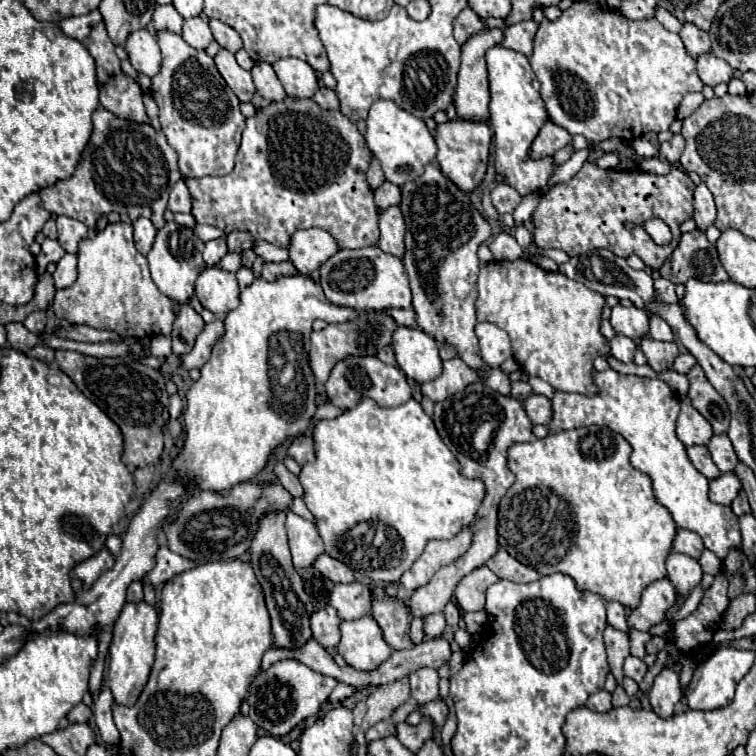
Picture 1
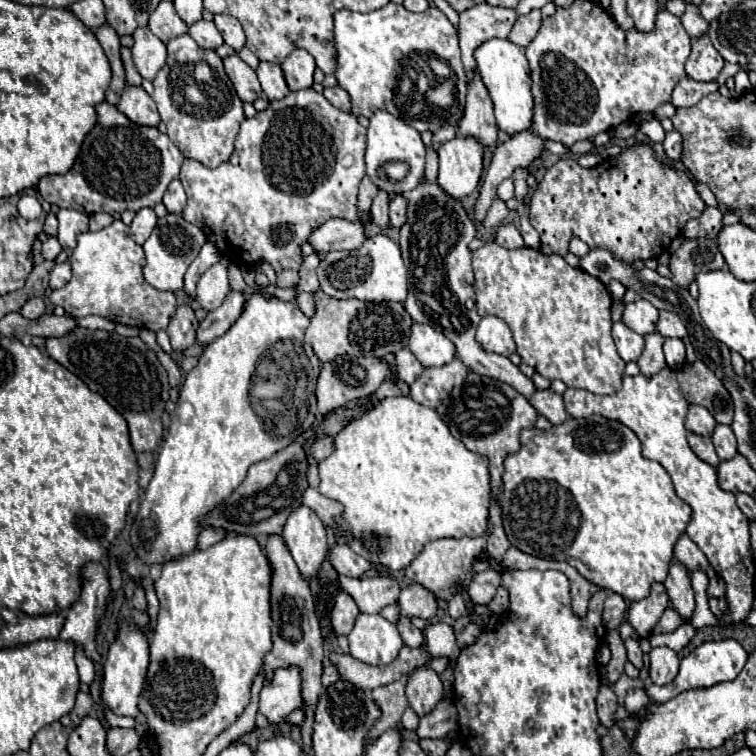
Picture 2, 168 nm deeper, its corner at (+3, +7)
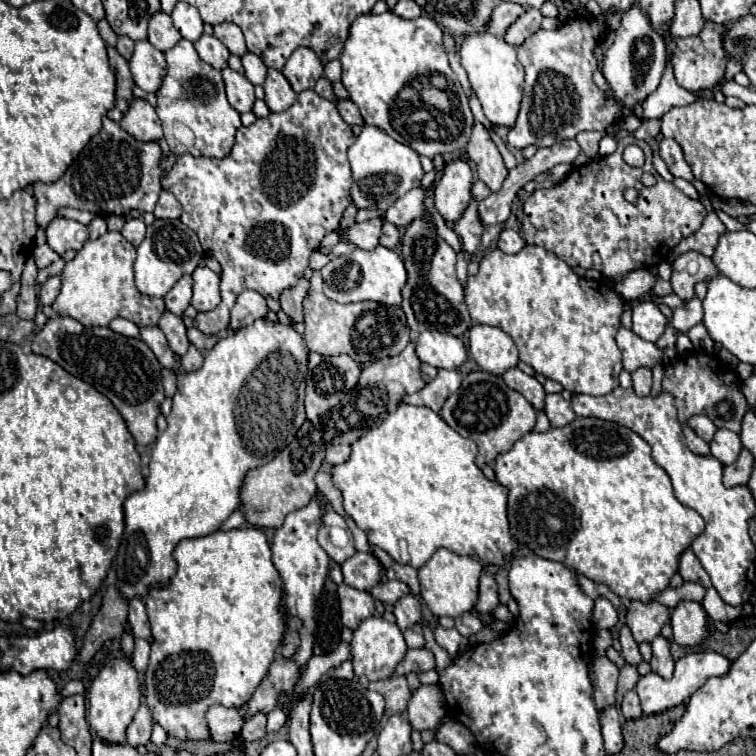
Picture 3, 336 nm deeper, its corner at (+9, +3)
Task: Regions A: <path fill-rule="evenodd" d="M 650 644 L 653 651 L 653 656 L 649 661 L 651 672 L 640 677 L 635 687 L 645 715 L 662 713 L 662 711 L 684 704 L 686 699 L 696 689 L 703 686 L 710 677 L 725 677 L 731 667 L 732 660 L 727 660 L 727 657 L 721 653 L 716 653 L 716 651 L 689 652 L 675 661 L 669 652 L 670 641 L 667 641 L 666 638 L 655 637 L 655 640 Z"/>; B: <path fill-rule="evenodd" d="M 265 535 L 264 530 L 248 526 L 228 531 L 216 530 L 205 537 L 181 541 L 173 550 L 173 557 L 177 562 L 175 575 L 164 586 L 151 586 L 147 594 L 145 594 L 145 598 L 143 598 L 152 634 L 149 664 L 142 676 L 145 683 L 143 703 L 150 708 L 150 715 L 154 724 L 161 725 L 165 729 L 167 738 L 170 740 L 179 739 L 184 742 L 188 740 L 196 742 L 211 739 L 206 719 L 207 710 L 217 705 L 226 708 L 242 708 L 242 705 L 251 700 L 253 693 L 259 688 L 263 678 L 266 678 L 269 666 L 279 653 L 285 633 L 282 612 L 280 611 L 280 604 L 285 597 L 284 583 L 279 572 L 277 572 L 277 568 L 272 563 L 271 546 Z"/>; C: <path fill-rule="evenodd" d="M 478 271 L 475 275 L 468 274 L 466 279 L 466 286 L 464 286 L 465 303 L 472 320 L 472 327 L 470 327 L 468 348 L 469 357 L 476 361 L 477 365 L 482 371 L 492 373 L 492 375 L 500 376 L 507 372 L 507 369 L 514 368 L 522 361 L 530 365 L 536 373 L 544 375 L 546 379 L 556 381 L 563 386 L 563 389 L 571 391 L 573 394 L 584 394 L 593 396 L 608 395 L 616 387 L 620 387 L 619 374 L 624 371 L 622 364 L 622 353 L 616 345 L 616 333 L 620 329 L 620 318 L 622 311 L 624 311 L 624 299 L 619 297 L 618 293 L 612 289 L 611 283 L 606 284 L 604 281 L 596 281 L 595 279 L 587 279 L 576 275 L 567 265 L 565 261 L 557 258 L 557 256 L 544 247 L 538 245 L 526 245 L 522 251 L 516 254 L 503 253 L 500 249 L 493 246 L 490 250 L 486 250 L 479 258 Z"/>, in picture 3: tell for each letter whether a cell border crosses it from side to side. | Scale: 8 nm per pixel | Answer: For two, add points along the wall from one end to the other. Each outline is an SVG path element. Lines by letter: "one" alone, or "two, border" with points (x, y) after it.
A: two, border (676, 661), (673, 665), (672, 675), (668, 679), (663, 679), (656, 673), (651, 672)
B: one
C: two, border (472, 325), (479, 323), (498, 326), (510, 336), (520, 359)

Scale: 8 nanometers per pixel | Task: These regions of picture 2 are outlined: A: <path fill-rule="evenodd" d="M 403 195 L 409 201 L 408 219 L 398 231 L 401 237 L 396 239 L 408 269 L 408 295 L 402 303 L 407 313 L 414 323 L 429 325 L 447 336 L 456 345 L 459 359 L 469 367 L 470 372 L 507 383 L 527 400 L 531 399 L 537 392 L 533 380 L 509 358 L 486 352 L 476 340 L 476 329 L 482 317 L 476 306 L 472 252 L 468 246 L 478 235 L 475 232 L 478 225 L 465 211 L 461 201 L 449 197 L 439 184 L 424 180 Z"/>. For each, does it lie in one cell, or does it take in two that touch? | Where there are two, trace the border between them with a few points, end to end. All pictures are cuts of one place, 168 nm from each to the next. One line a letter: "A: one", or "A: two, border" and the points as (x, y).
A: one

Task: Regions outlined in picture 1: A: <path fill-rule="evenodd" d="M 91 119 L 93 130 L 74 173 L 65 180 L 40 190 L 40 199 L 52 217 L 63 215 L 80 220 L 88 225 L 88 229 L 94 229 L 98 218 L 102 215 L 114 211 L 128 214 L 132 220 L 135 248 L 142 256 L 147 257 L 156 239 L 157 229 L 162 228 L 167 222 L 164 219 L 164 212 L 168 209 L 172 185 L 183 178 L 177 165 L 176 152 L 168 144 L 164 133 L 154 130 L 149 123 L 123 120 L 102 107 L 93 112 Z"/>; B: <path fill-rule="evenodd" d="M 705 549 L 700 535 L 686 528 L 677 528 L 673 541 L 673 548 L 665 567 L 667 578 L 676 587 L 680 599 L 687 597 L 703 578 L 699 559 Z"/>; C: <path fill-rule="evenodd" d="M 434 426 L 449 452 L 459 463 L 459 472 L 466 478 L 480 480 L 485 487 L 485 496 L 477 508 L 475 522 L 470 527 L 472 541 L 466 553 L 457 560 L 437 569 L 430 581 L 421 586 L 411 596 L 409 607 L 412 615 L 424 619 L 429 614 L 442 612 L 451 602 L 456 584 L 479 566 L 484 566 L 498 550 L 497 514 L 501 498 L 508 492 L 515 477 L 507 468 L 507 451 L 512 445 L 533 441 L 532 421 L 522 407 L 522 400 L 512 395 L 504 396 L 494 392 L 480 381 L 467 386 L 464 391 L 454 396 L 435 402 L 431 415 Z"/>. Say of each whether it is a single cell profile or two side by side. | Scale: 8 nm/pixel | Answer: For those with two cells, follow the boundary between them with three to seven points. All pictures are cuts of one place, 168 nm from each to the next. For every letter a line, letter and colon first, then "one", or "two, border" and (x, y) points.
A: two, border (132, 222), (136, 218), (145, 216), (157, 228)
B: two, border (672, 551), (691, 555), (698, 560)
C: one

